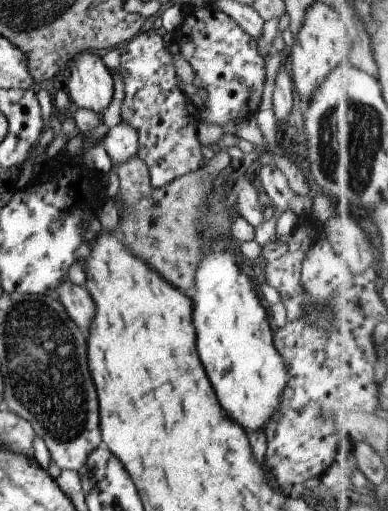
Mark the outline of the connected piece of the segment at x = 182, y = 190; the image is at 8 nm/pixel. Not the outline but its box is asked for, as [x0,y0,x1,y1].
[115,145,231,295]

